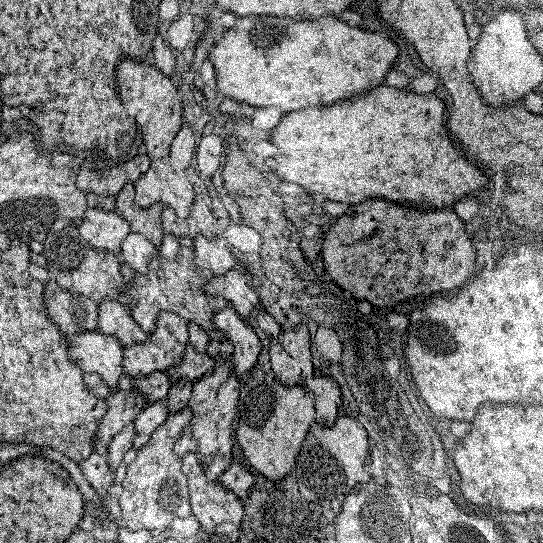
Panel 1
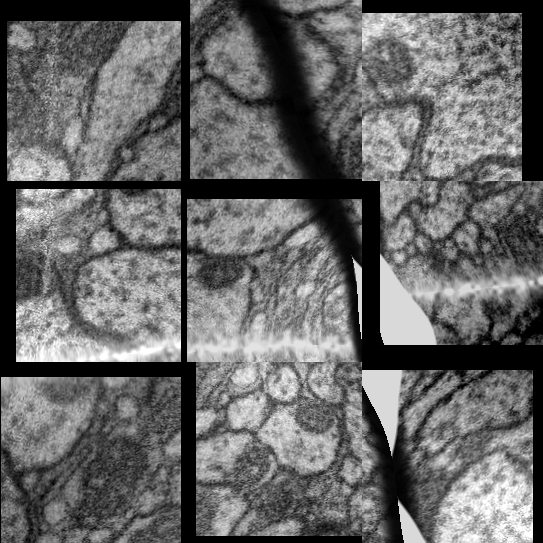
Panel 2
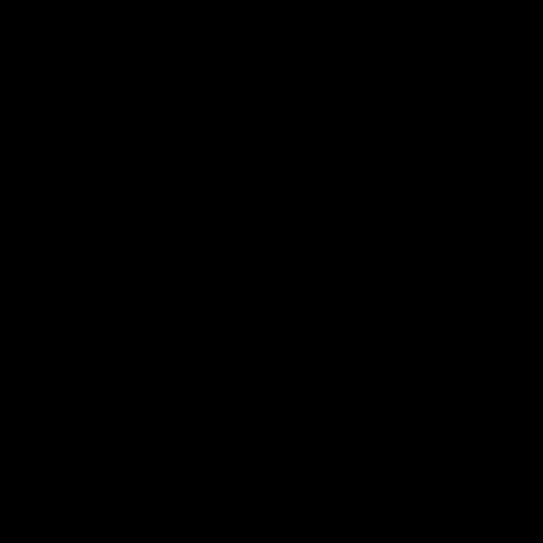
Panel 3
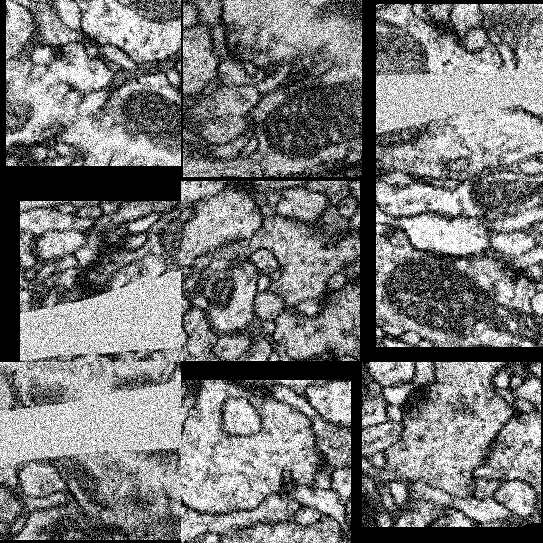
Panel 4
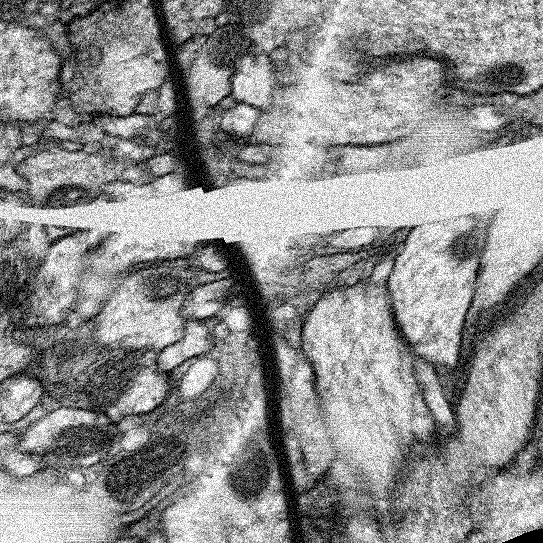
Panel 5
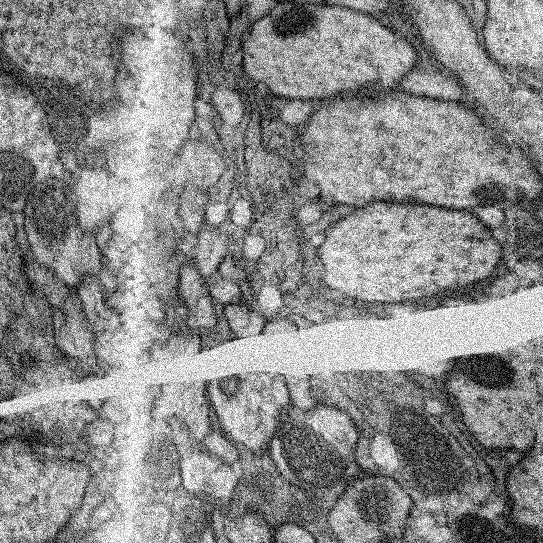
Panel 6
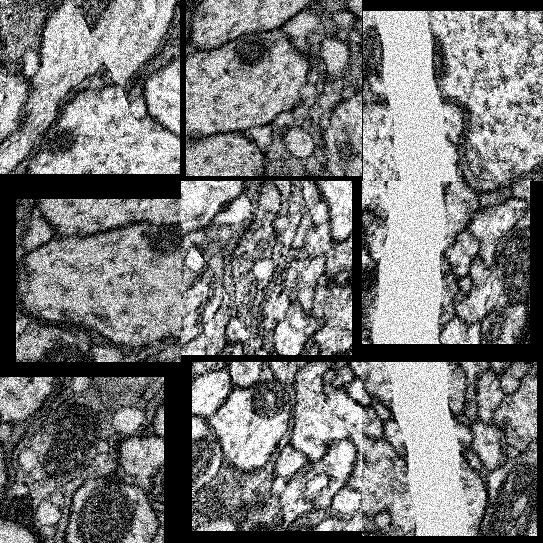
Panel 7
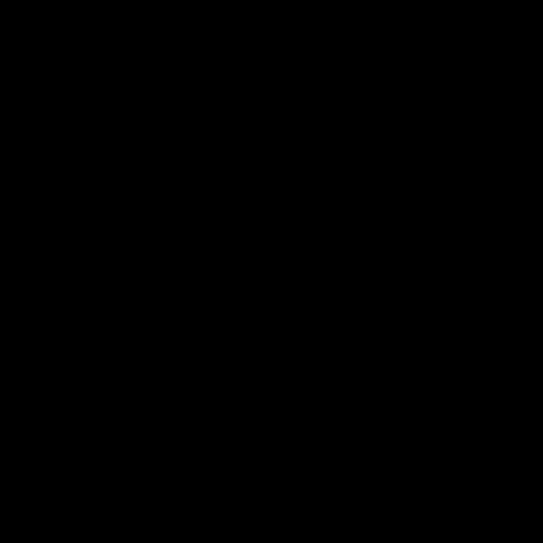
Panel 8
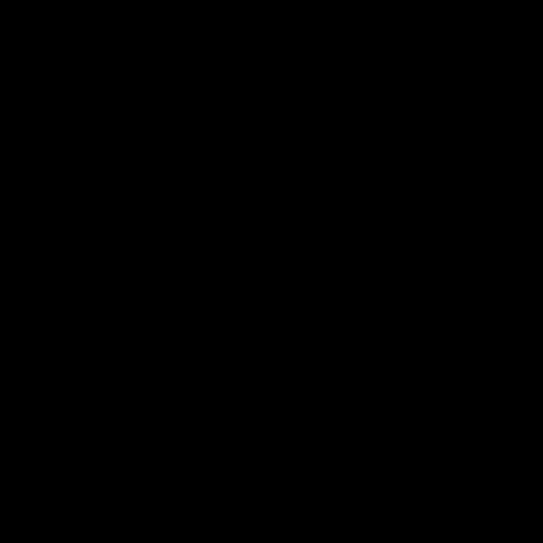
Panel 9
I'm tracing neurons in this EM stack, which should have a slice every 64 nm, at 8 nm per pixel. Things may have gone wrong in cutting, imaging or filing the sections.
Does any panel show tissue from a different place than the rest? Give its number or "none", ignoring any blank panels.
4

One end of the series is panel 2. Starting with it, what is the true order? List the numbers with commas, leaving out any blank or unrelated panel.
2, 7, 1, 5, 6

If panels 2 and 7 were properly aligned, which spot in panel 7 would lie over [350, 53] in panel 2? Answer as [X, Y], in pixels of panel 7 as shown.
[322, 48]

